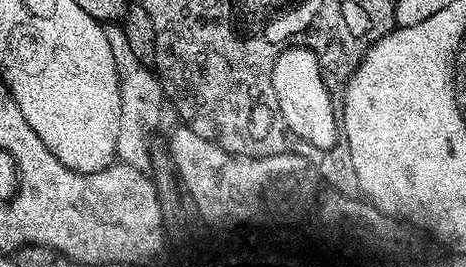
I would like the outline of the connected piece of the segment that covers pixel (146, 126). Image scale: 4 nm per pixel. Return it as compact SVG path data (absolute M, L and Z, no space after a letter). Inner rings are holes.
M109 24L106 27L106 36L112 48L121 93L120 130L117 134L120 148L116 157L119 162L146 163L149 162L152 150L149 139L162 117L162 103L164 107L166 101L162 82L147 64L136 57L121 24Z

